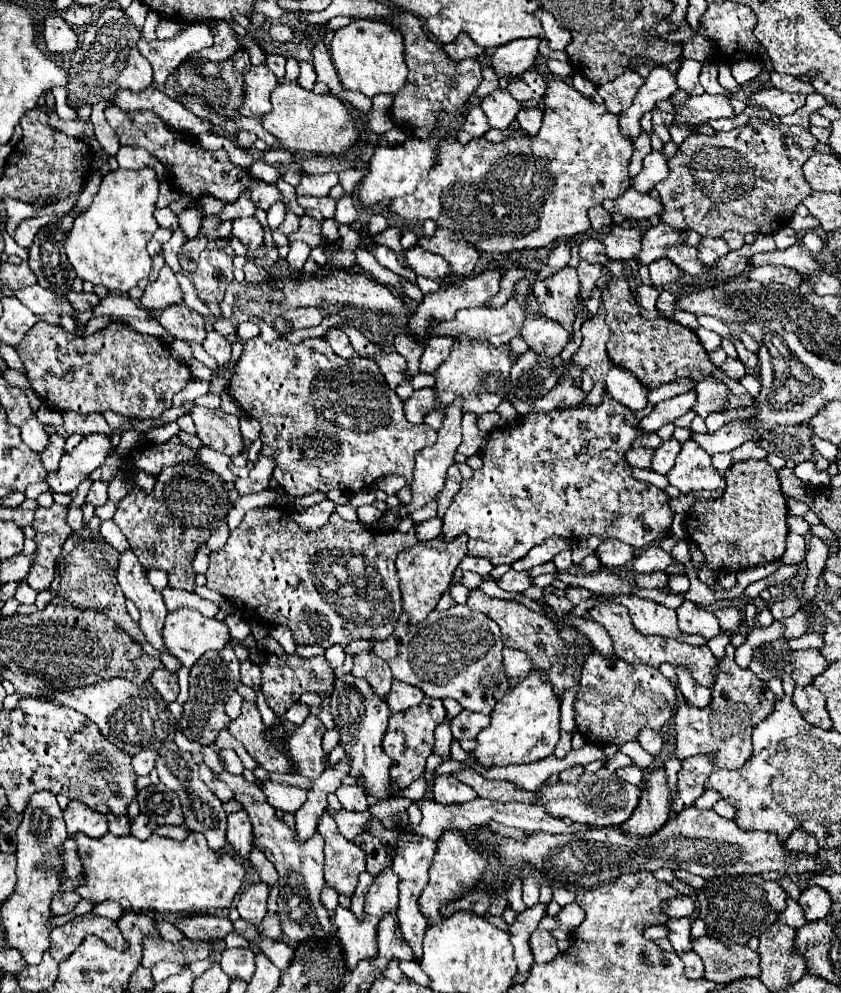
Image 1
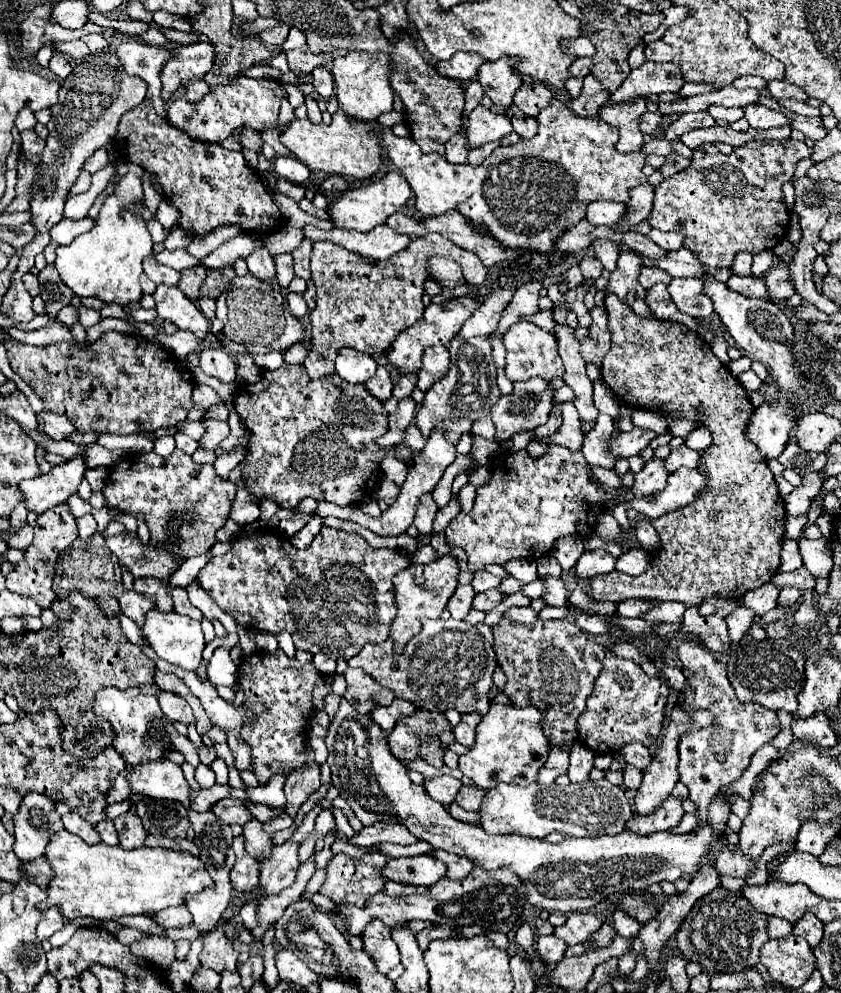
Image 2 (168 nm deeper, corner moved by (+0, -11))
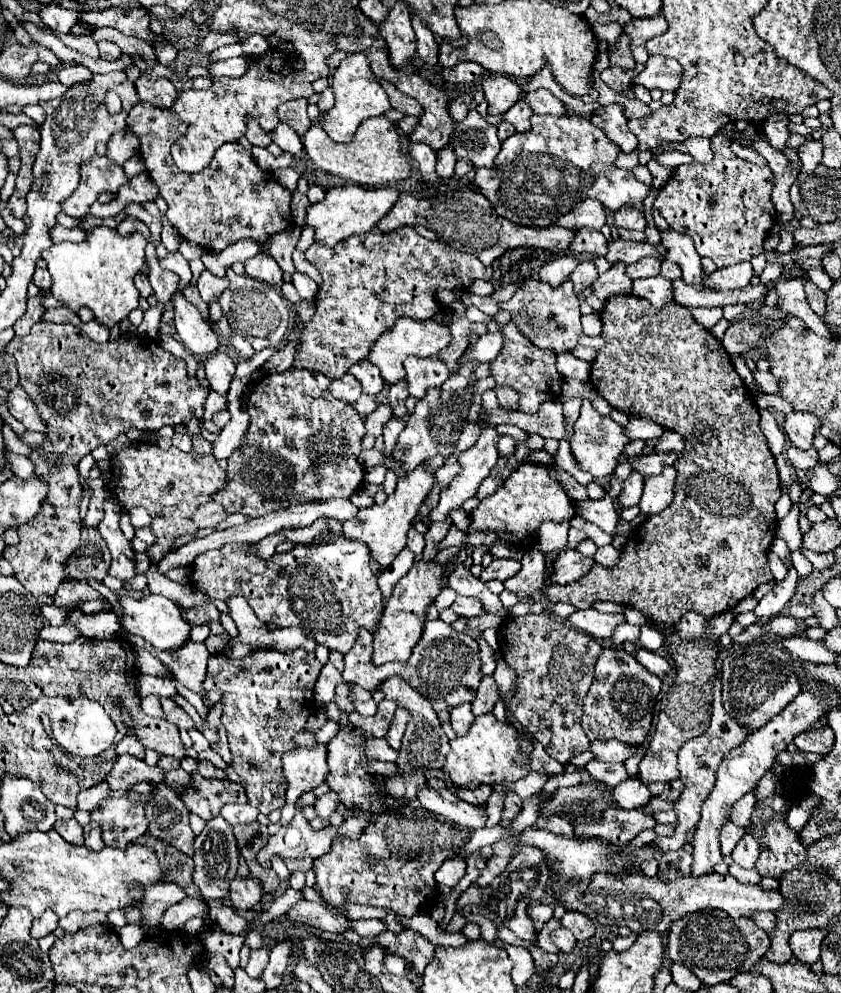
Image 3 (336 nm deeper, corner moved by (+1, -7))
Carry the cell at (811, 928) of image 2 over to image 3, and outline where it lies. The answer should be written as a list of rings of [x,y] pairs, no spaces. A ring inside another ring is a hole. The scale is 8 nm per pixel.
[[[806,928],[806,930],[796,930],[790,936],[790,948],[794,956],[802,964],[812,964],[820,958],[820,944],[824,940],[824,932],[818,928]]]

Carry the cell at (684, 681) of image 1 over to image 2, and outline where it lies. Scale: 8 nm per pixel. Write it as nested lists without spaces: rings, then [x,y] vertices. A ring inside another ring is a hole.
[[[663,668],[661,674],[667,678],[667,682],[669,682],[675,690],[683,690],[683,686],[685,686],[685,676],[683,676],[683,672],[681,672],[679,668]]]

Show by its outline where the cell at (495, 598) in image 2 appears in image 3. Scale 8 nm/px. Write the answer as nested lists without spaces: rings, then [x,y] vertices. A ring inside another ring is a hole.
[[[458,596],[450,608],[460,616],[472,618],[472,616],[478,616],[482,612],[482,602],[480,600],[470,600],[466,596]]]

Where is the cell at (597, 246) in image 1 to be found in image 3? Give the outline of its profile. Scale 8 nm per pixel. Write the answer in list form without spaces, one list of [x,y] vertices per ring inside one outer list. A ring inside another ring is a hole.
[[[580,262],[576,266],[576,270],[570,274],[570,280],[574,282],[576,292],[582,292],[582,290],[590,288],[596,278],[598,278],[598,270],[596,270],[594,262]]]

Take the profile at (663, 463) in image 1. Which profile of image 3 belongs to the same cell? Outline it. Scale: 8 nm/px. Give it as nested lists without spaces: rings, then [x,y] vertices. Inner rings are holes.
[[[632,472],[632,474],[624,480],[624,488],[622,488],[620,496],[618,496],[618,500],[620,500],[620,504],[622,504],[624,508],[636,506],[636,504],[640,502],[644,480],[646,480],[646,476],[642,476],[640,472]]]

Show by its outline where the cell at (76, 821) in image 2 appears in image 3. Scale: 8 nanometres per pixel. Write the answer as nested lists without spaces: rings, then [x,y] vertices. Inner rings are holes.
[[[70,818],[70,820],[58,820],[54,824],[54,830],[70,844],[82,844],[82,826]]]

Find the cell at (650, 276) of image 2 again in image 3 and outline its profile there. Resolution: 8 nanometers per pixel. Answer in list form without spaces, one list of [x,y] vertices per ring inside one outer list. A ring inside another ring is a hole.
[[[644,258],[644,260],[640,260],[638,264],[630,264],[630,266],[626,268],[626,274],[628,274],[632,280],[648,278],[648,276],[658,276],[658,274],[660,274],[660,260],[656,260],[656,258]]]

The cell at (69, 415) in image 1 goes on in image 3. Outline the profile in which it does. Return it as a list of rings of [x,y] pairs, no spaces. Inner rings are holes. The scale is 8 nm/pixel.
[[[16,386],[8,394],[8,410],[28,430],[36,430],[36,432],[46,432],[48,430],[48,426],[42,422],[42,418],[38,414],[36,404],[32,402],[32,398],[26,394],[26,390],[22,386]]]

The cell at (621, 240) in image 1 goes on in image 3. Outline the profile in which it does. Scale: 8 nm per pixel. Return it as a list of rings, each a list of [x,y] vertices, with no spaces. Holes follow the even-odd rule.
[[[580,228],[576,232],[574,242],[570,244],[572,252],[588,252],[594,256],[606,256],[606,238],[602,232],[598,230],[590,230],[590,228]]]

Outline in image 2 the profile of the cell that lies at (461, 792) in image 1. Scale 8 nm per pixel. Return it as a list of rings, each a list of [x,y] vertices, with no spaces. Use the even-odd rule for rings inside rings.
[[[461,786],[455,802],[465,810],[477,810],[483,802],[483,796],[485,796],[485,790],[479,790],[475,786]]]

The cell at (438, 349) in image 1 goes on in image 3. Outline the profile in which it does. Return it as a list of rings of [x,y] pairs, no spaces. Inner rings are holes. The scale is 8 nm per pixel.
[[[410,356],[404,360],[404,368],[406,368],[408,392],[414,398],[422,398],[426,394],[426,388],[440,386],[450,376],[448,366],[438,356],[430,358]]]

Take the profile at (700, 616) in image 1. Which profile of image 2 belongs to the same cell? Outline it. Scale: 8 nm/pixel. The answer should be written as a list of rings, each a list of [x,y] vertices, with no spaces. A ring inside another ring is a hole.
[[[683,640],[679,646],[679,658],[681,670],[687,678],[679,698],[681,706],[687,712],[711,710],[717,716],[717,724],[691,732],[679,742],[679,780],[689,788],[689,798],[697,806],[699,822],[693,828],[693,832],[697,832],[707,824],[707,804],[711,802],[711,796],[715,796],[721,786],[741,778],[755,750],[759,750],[765,742],[771,742],[779,734],[781,724],[775,712],[759,708],[759,704],[739,704],[725,674],[727,666],[717,662],[709,652],[703,652],[699,644]]]

